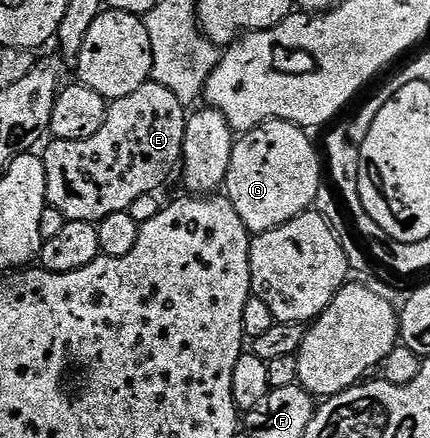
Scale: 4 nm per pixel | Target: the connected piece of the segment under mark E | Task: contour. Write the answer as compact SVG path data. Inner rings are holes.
M149 80L146 84L142 84L142 88L138 88L138 92L130 92L130 96L115 99L108 107L108 115L102 124L102 128L98 128L98 132L94 132L94 136L90 136L90 140L62 140L57 138L49 141L48 151L43 151L42 154L46 168L47 205L58 208L58 212L62 212L65 220L70 222L95 222L98 224L103 218L114 212L127 211L130 204L134 204L134 200L138 200L138 196L156 194L159 191L159 186L171 176L172 169L175 166L177 169L181 165L184 156L184 137L186 136L187 123L188 114L186 113L185 103L180 102L178 96L174 96L174 92L170 92L170 88L162 88L162 84L157 82Z

